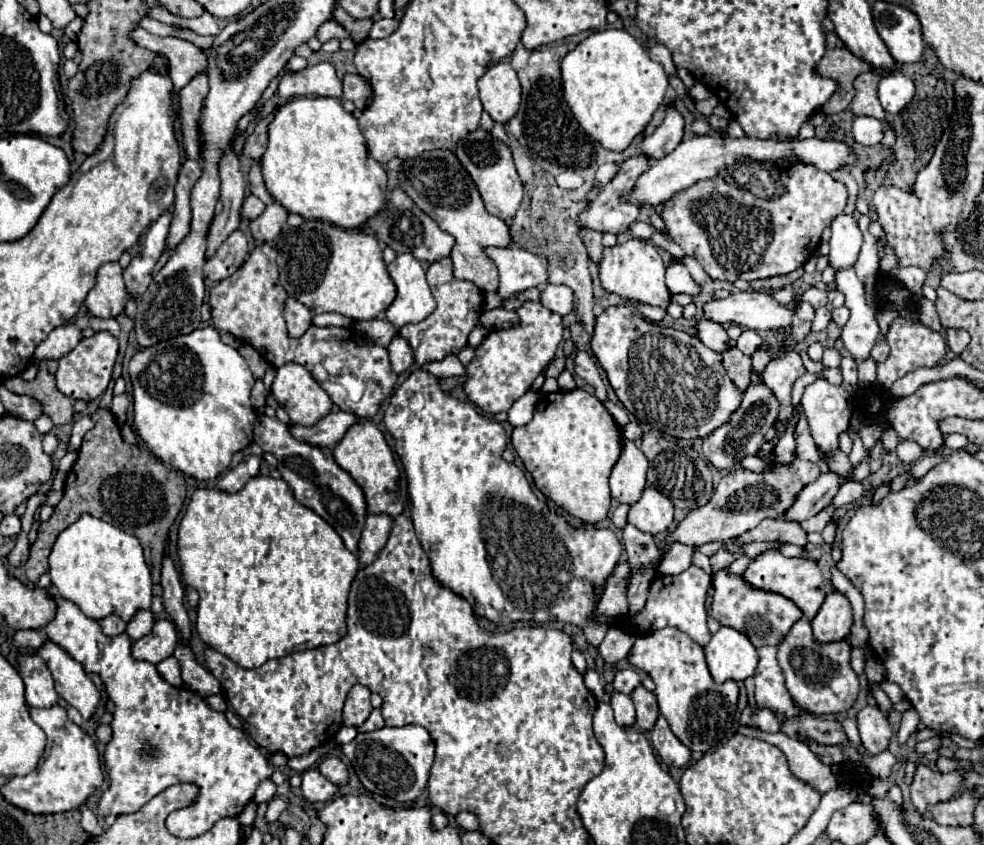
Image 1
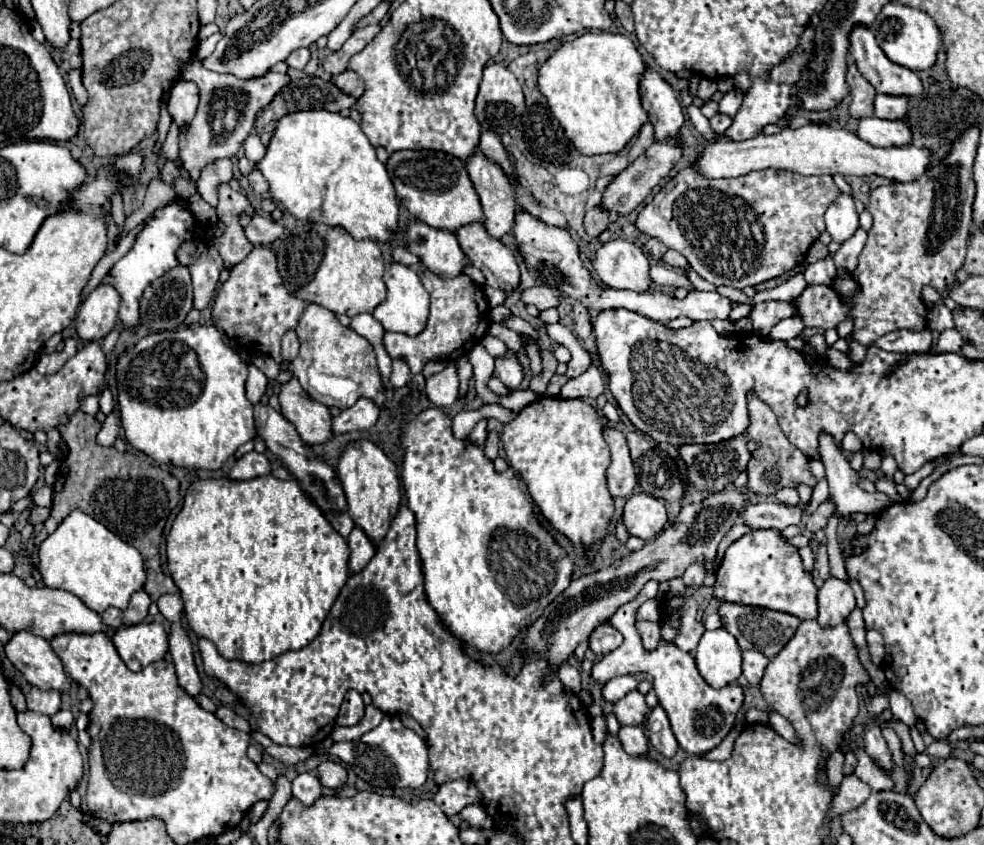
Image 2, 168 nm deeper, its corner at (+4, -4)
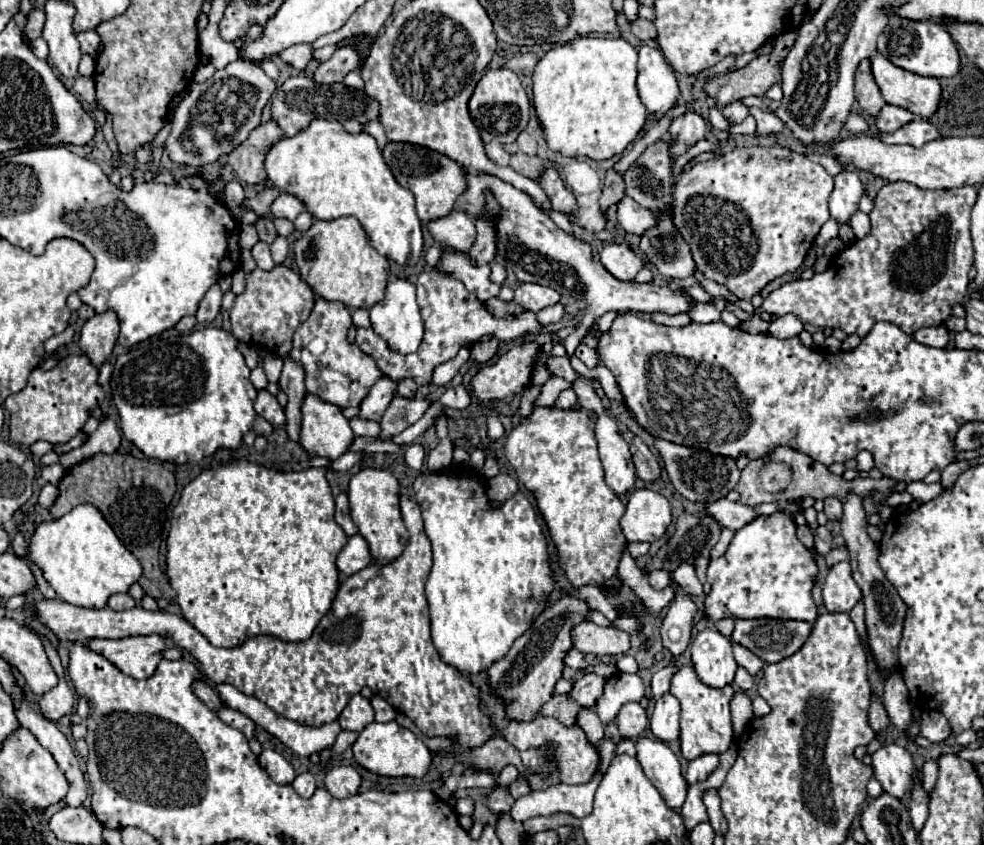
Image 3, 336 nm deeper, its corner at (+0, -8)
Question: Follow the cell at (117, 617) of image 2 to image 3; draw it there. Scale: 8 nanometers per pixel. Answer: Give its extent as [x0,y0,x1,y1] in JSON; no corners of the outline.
[107,593,137,611]

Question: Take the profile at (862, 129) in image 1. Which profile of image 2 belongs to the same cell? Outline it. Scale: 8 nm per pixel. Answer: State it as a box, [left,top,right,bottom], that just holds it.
[857,117,911,147]

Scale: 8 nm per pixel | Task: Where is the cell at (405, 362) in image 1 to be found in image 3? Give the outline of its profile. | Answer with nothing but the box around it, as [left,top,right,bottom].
[397,379,417,399]

